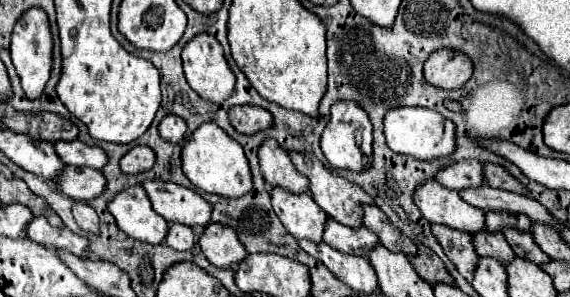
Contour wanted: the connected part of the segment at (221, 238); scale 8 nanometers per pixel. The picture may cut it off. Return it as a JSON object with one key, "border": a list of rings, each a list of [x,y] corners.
{"border":[[[209,223],[199,237],[199,247],[203,255],[219,269],[235,269],[247,251],[243,243],[237,239],[237,233],[221,223]]]}

